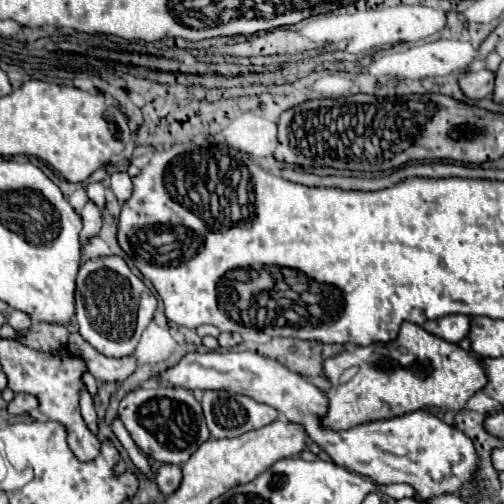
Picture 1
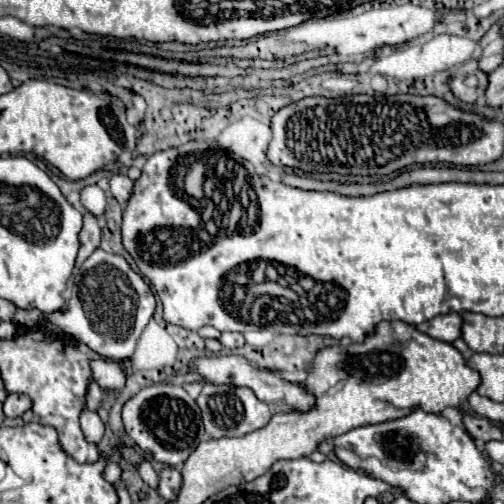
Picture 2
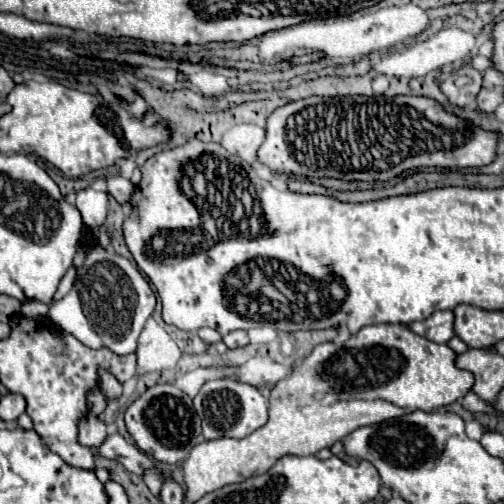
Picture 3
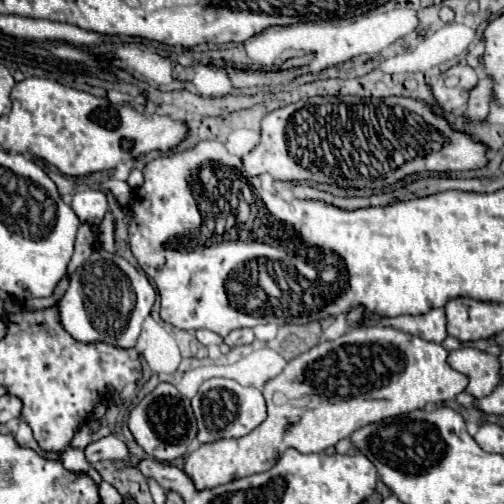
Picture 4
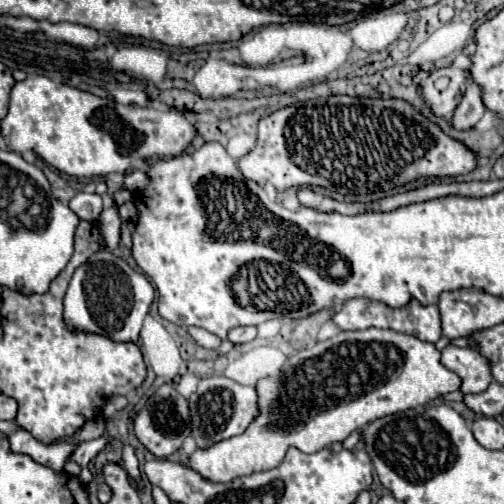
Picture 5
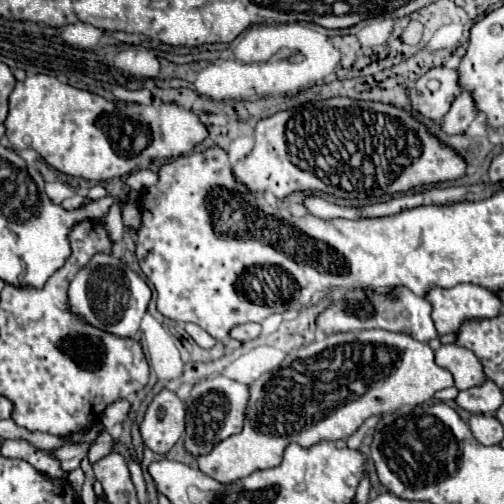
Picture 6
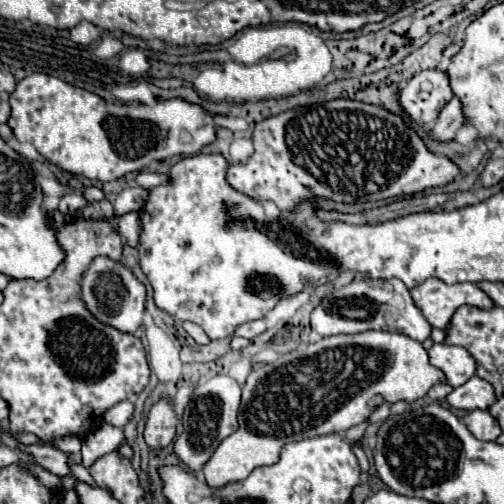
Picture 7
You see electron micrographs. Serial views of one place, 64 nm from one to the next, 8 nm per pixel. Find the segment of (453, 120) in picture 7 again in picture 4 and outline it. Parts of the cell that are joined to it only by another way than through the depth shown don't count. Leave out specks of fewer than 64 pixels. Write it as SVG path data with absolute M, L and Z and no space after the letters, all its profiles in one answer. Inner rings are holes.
M476 68L476 72L478 72L478 84L470 90L468 106L464 112L464 118L468 122L484 120L488 114L488 108L492 104L492 80L488 80L488 76L484 76L484 72L480 68Z

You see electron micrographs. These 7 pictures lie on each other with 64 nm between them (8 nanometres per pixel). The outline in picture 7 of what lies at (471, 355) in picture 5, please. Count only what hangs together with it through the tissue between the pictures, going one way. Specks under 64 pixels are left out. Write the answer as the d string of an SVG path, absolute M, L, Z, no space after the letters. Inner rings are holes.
M432 344L432 348L428 350L428 360L434 368L442 370L442 374L450 386L460 386L460 384L464 384L464 380L468 380L476 374L476 362L460 346Z

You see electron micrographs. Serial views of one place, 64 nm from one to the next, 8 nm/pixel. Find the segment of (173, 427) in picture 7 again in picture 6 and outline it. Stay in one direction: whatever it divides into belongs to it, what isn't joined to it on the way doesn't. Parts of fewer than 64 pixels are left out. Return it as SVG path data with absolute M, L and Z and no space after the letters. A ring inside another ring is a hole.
M162 390L148 406L140 424L144 444L158 454L166 454L184 434L184 404L180 398Z

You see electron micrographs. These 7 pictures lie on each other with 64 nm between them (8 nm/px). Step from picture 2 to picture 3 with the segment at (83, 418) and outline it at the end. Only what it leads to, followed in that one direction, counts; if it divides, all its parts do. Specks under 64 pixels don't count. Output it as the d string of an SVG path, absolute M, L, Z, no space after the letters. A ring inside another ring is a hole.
M84 416L80 420L80 430L78 430L78 442L88 448L96 448L96 444L102 444L106 438L106 424L102 424L96 416Z

